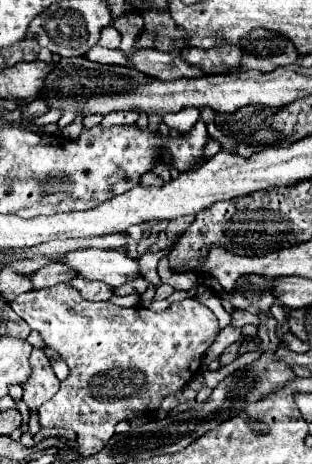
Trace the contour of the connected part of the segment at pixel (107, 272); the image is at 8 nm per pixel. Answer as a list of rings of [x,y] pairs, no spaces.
[[[121,249],[71,251],[65,255],[63,263],[75,267],[83,279],[103,281],[111,287],[121,287],[123,283],[141,277],[139,261]]]

